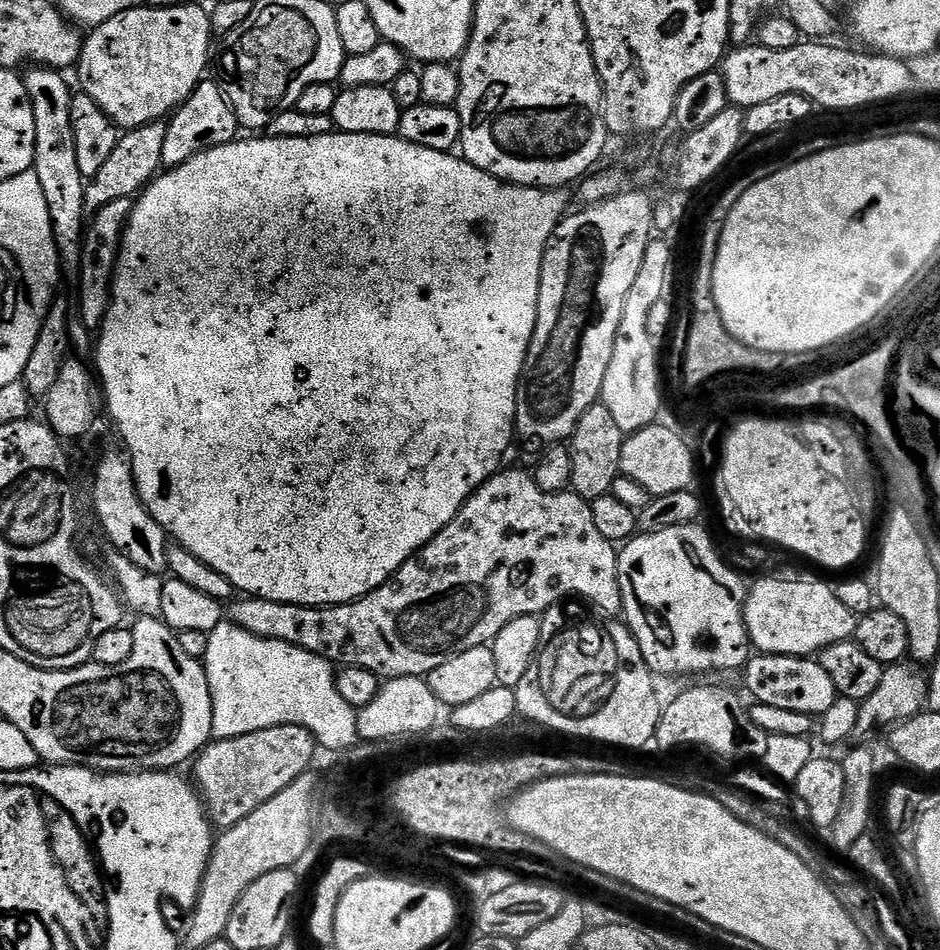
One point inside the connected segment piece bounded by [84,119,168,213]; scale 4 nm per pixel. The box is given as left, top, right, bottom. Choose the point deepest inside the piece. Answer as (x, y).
(136, 161)

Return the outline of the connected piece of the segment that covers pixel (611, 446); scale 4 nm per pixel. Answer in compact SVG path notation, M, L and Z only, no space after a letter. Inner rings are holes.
M602 402L592 404L590 410L586 410L586 414L582 414L582 418L570 438L571 491L589 502L609 495L614 486L614 478L618 478L622 474L620 459L625 439L626 434L620 423L614 418L614 414L610 414L610 410L606 410L606 406Z

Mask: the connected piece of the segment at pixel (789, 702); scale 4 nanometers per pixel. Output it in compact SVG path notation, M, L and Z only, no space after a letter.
M756 654L744 665L742 675L755 703L775 706L781 710L794 710L813 718L824 716L838 698L834 681L830 679L830 674L826 674L826 670L822 670L816 658Z

